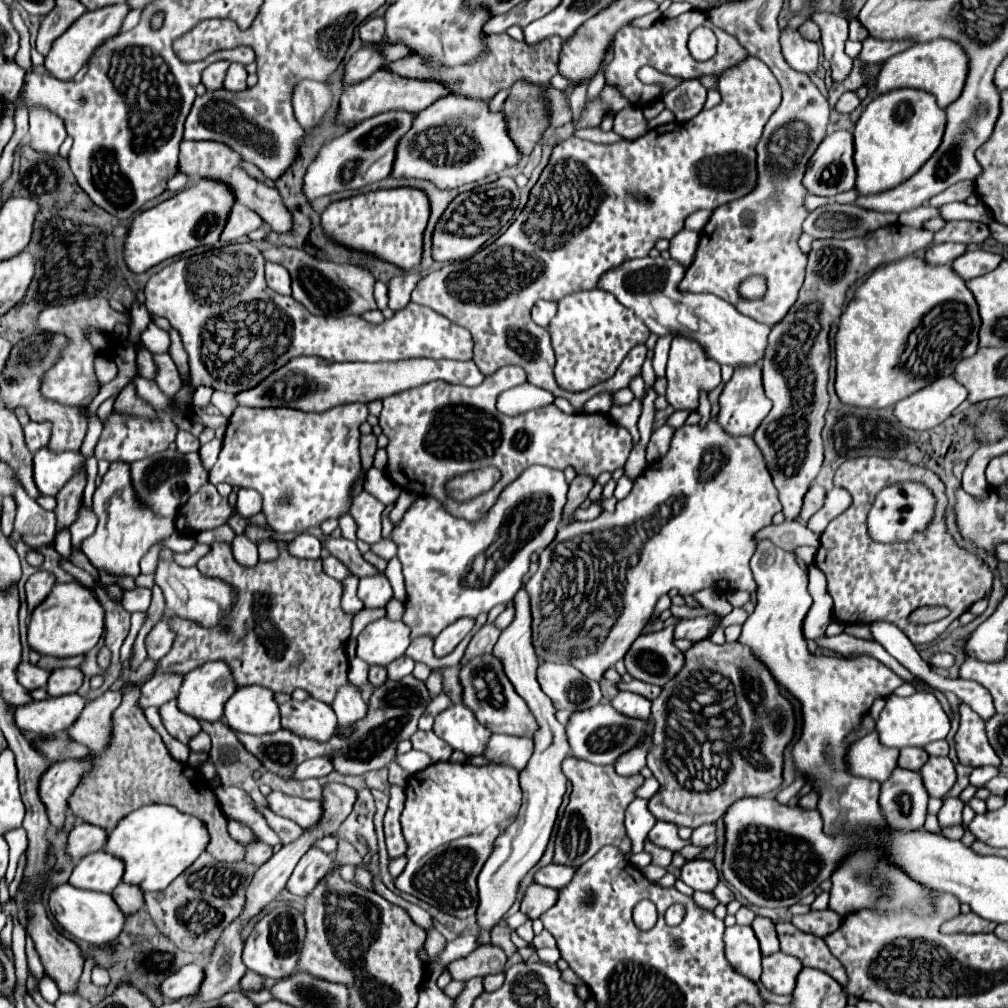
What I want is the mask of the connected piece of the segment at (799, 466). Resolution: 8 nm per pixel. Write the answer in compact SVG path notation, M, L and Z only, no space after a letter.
M903 224L887 226L887 228L871 232L867 236L861 236L861 238L849 238L849 240L829 238L829 240L813 242L813 248L809 252L809 262L807 262L807 278L799 292L799 298L797 298L795 306L791 308L791 312L779 324L773 326L771 336L769 336L769 348L765 350L765 358L761 362L765 396L773 402L773 408L771 408L771 414L767 414L765 420L761 422L761 426L757 428L755 442L761 448L767 468L773 476L775 488L779 490L779 500L783 504L785 520L799 518L799 512L803 508L803 496L809 490L811 482L815 480L815 476L819 474L821 464L823 464L821 430L825 424L823 416L825 416L825 410L829 404L829 396L827 396L829 360L831 360L829 358L831 356L829 332L831 332L831 326L835 324L837 316L841 316L841 312L843 312L843 304L845 304L845 296L847 296L849 288L857 280L861 280L865 274L871 274L877 266L911 256L913 252L931 246L931 242L933 242L931 232L927 232L923 228L909 228Z

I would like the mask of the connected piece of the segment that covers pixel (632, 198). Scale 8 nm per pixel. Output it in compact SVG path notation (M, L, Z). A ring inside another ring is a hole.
M749 56L745 62L723 72L719 80L721 104L703 110L697 118L689 122L671 122L649 130L637 140L623 140L615 144L595 144L589 140L569 138L555 146L551 162L543 170L539 182L531 190L529 202L521 216L499 236L491 246L481 248L473 258L447 264L417 282L411 302L427 306L451 322L467 328L473 336L473 362L483 372L491 376L503 366L521 366L527 372L527 382L549 390L553 396L569 400L577 412L583 412L583 404L601 392L615 392L629 386L629 380L641 374L641 366L647 356L647 346L635 346L615 376L601 382L585 392L565 392L557 386L553 368L555 354L551 348L551 336L547 328L535 326L531 320L531 306L537 300L561 300L577 290L597 288L597 280L603 272L634 258L645 258L655 248L659 238L671 240L683 230L683 222L689 214L697 210L715 210L721 204L737 200L755 188L757 168L755 168L755 144L767 124L769 116L781 104L781 86L773 72L759 58Z

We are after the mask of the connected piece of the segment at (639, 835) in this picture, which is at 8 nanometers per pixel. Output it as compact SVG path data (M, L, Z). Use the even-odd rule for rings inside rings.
M635 798L629 808L627 808L627 814L625 814L625 828L627 828L627 834L633 842L633 852L643 852L643 846L645 846L645 840L647 840L647 834L649 830L655 826L655 818L653 814L647 810L647 802L641 800L641 798Z

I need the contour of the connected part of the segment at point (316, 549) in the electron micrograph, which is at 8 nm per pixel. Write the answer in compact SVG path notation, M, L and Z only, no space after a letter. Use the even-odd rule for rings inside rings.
M299 534L293 542L287 544L287 552L291 552L295 558L317 560L321 556L321 542L311 534Z

